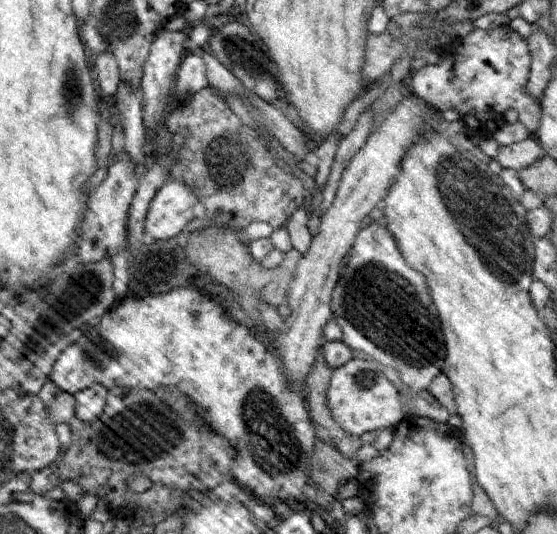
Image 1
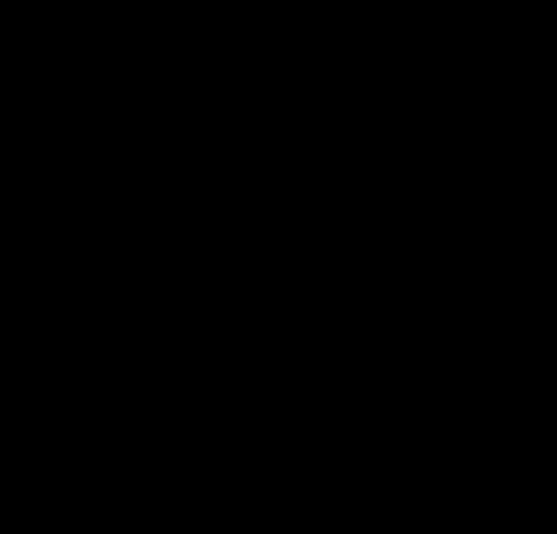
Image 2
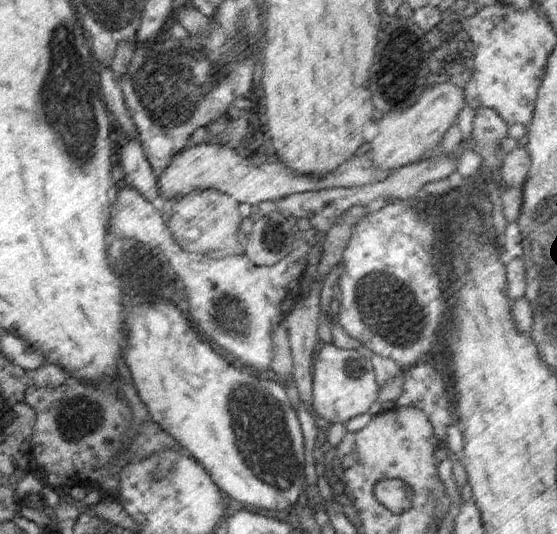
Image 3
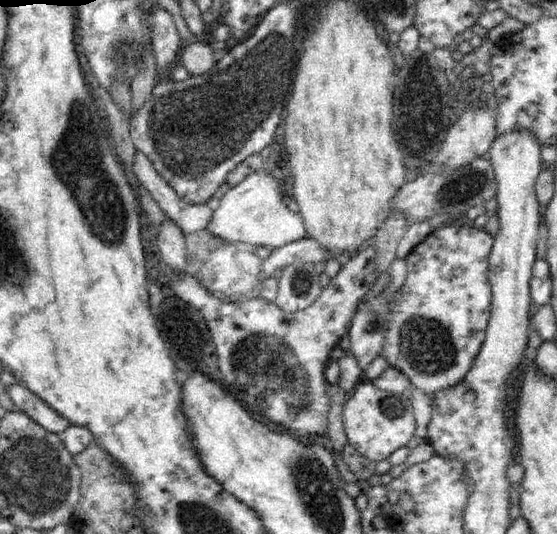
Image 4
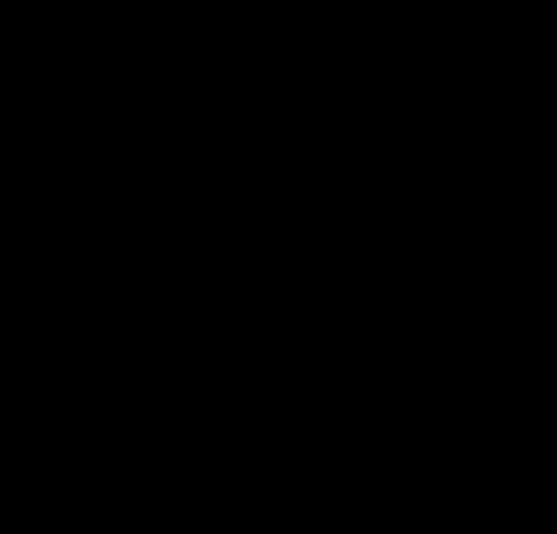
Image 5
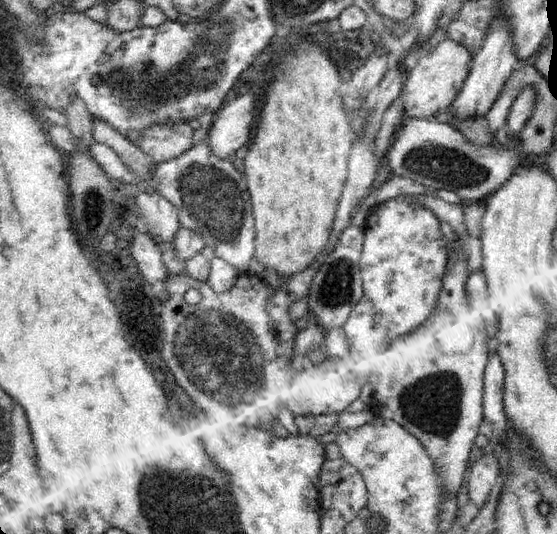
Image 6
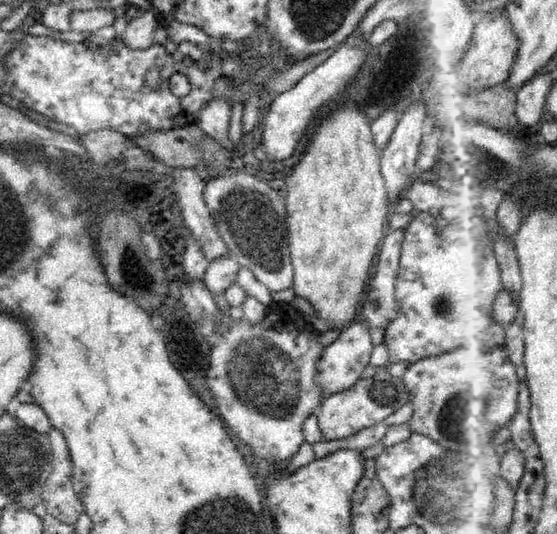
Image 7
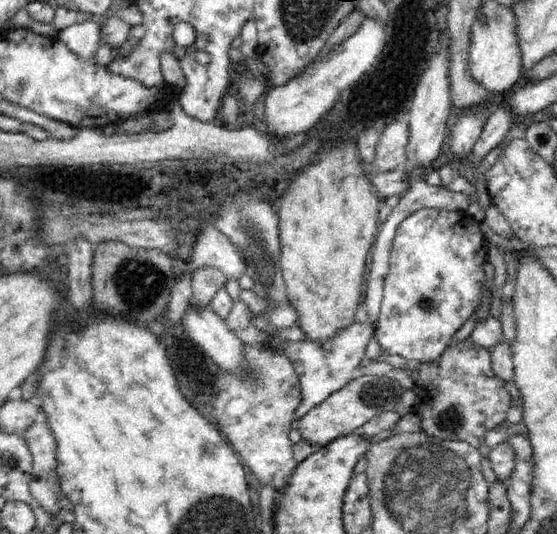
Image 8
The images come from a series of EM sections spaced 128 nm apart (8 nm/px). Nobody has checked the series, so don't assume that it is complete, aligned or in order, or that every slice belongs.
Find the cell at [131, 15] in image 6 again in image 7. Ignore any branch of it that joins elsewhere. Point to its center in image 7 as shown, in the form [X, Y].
[140, 34]

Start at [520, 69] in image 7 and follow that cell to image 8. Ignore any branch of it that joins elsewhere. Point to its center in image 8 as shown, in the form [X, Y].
[543, 21]

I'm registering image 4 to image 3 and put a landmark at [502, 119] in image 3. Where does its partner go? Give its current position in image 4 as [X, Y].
[524, 148]

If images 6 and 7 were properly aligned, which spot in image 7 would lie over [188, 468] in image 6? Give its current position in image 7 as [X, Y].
[216, 491]

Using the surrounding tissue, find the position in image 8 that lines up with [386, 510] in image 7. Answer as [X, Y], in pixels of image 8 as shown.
[372, 508]

